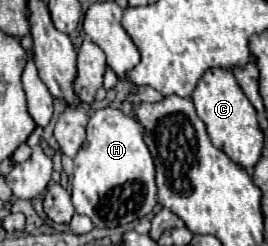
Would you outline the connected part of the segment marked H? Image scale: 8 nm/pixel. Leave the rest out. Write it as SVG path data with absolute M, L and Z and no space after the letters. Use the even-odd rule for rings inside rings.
M114 107L98 109L90 115L88 137L74 157L72 203L80 215L88 215L94 227L118 227L148 215L156 197L154 159L144 143L144 131L138 119ZM148 199L148 211L146 211Z

